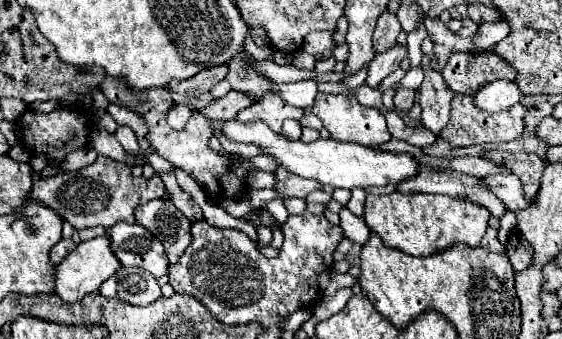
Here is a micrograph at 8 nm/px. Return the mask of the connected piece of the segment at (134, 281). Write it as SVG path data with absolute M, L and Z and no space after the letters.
M120 268L102 284L100 294L104 298L118 298L134 306L146 306L162 296L156 278L140 268Z

